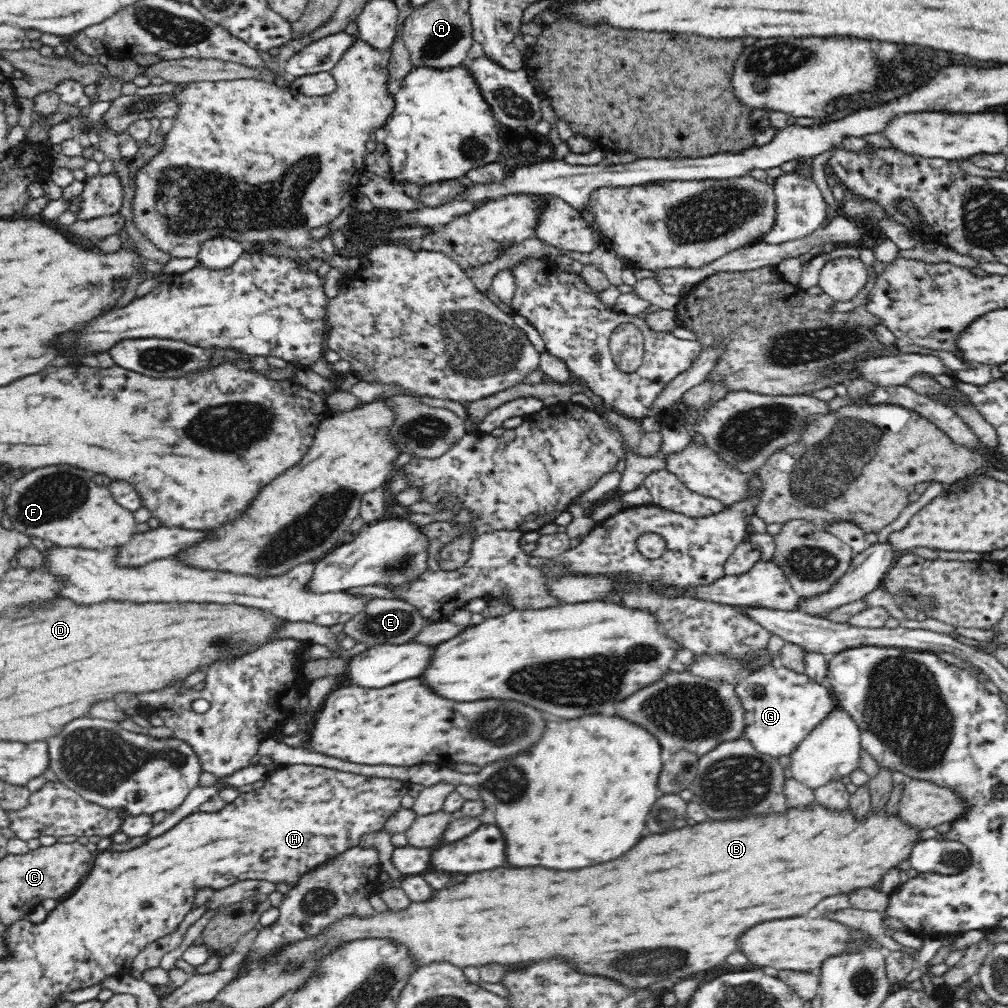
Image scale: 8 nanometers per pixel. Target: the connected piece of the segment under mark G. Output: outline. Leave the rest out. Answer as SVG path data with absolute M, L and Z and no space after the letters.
M779 664L765 666L735 685L740 708L744 709L743 737L760 754L772 758L790 756L837 706L828 685L814 682L806 673L797 673Z

